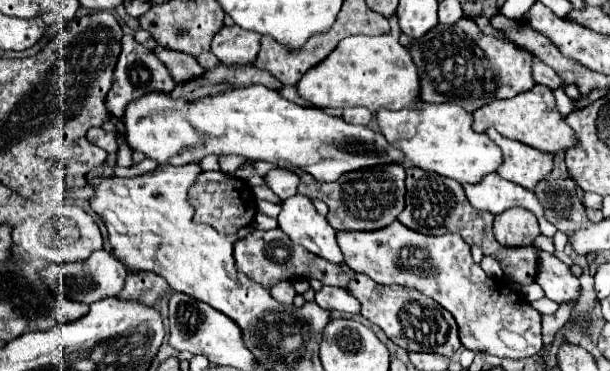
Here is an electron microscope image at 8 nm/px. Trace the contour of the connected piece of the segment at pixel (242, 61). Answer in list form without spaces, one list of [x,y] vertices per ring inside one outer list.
[[[224,26],[212,42],[212,54],[226,66],[252,66],[260,50],[260,34],[250,34],[240,26]]]

